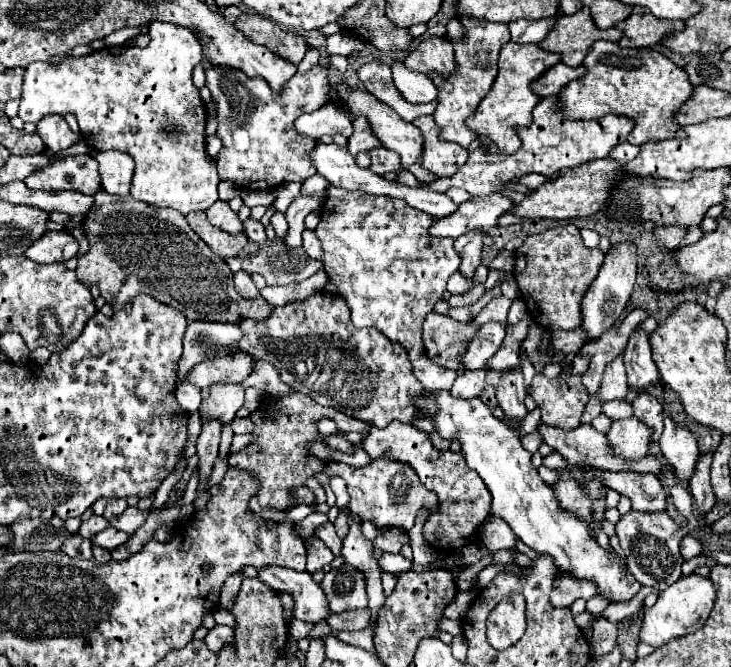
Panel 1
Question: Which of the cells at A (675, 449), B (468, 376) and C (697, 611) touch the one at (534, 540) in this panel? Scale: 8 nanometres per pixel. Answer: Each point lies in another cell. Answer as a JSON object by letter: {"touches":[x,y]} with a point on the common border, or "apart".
{"A":"apart","B":{"touches":[461,397]},"C":"apart"}

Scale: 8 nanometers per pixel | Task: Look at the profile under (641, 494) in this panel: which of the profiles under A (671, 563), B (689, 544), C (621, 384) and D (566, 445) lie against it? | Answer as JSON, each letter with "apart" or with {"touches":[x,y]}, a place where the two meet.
{"A":{"touches":[648,511]},"B":"apart","C":"apart","D":{"touches":[624,471]}}

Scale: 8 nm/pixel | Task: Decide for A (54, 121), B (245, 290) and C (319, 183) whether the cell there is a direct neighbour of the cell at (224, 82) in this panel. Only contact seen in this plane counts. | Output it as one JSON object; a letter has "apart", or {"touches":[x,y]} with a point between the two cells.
{"A":"apart","B":"apart","C":{"touches":[309,177]}}

